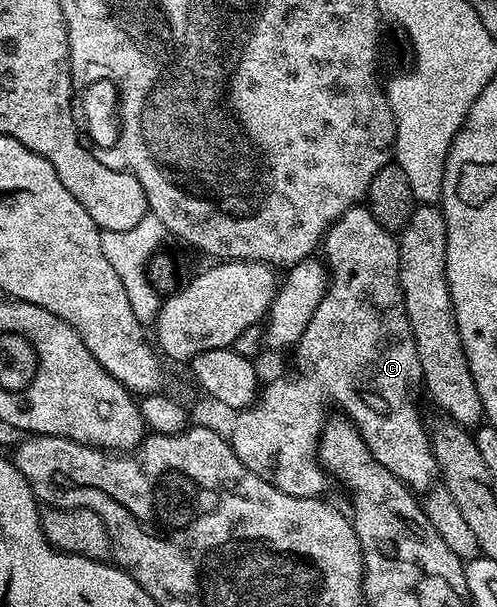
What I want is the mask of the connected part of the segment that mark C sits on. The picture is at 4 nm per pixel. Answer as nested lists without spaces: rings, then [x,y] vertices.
[[[366,205],[350,206],[337,221],[331,224],[326,234],[323,235],[321,254],[322,250],[324,254],[322,257],[329,267],[327,295],[321,300],[321,304],[317,304],[317,312],[313,312],[313,320],[309,320],[309,328],[305,328],[299,345],[294,347],[293,355],[295,354],[295,362],[299,365],[299,371],[296,374],[289,375],[288,378],[275,378],[267,387],[264,385],[257,401],[248,406],[247,409],[238,411],[234,415],[235,423],[231,426],[231,434],[229,433],[229,441],[233,452],[239,457],[241,464],[245,464],[245,468],[249,468],[249,472],[261,476],[266,482],[273,484],[281,492],[289,492],[289,496],[301,496],[302,498],[320,497],[324,493],[322,490],[326,488],[327,482],[329,483],[329,475],[319,462],[319,434],[323,431],[323,423],[325,421],[323,390],[335,390],[335,402],[339,405],[336,407],[342,413],[348,415],[351,421],[358,426],[365,444],[371,449],[373,456],[378,462],[385,468],[389,468],[389,472],[393,472],[393,476],[400,478],[404,484],[411,487],[412,491],[430,491],[437,482],[437,467],[435,464],[435,453],[431,450],[431,436],[428,427],[425,422],[423,426],[423,418],[419,415],[418,408],[415,407],[415,386],[416,390],[422,387],[423,373],[421,372],[421,360],[417,356],[417,344],[413,340],[413,328],[409,324],[409,316],[407,315],[405,300],[401,292],[401,284],[399,283],[399,243],[396,235],[392,231],[385,229],[381,224],[377,224],[377,220],[372,216]]]

